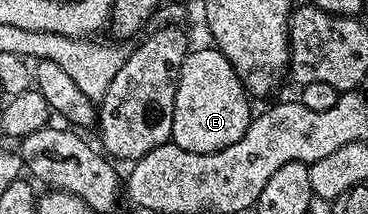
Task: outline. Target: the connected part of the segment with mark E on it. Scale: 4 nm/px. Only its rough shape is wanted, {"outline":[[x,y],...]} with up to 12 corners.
{"outline":[[189,49],[172,142],[230,148],[254,117],[220,50]]}

